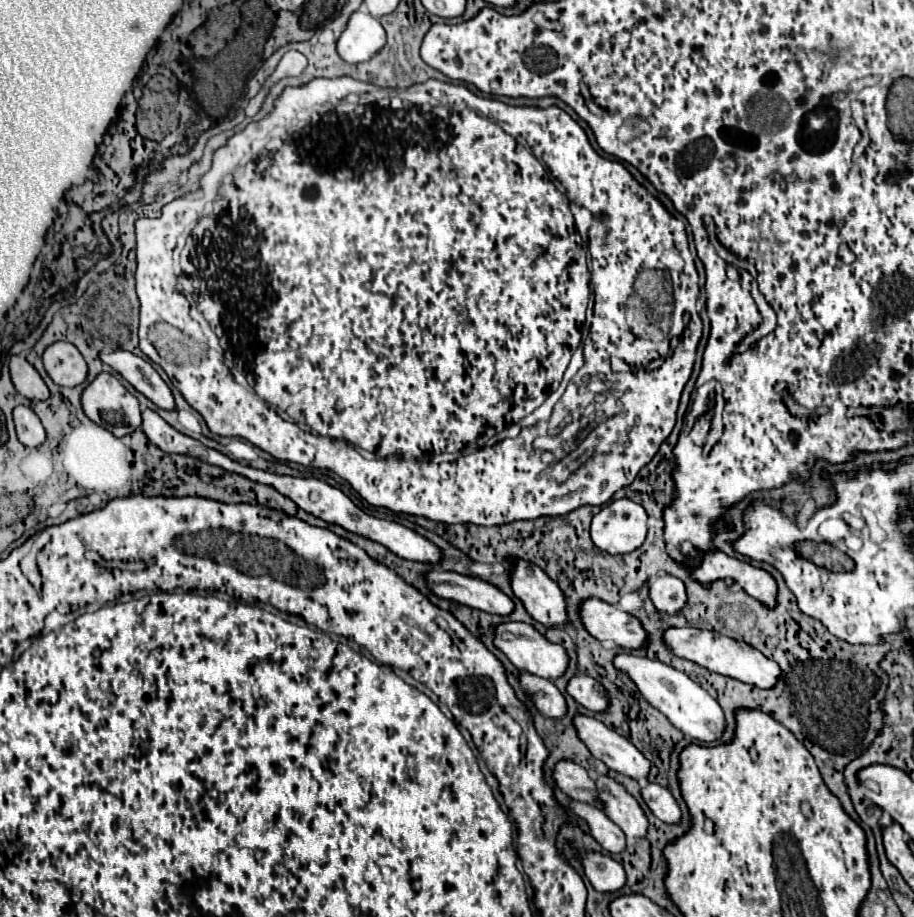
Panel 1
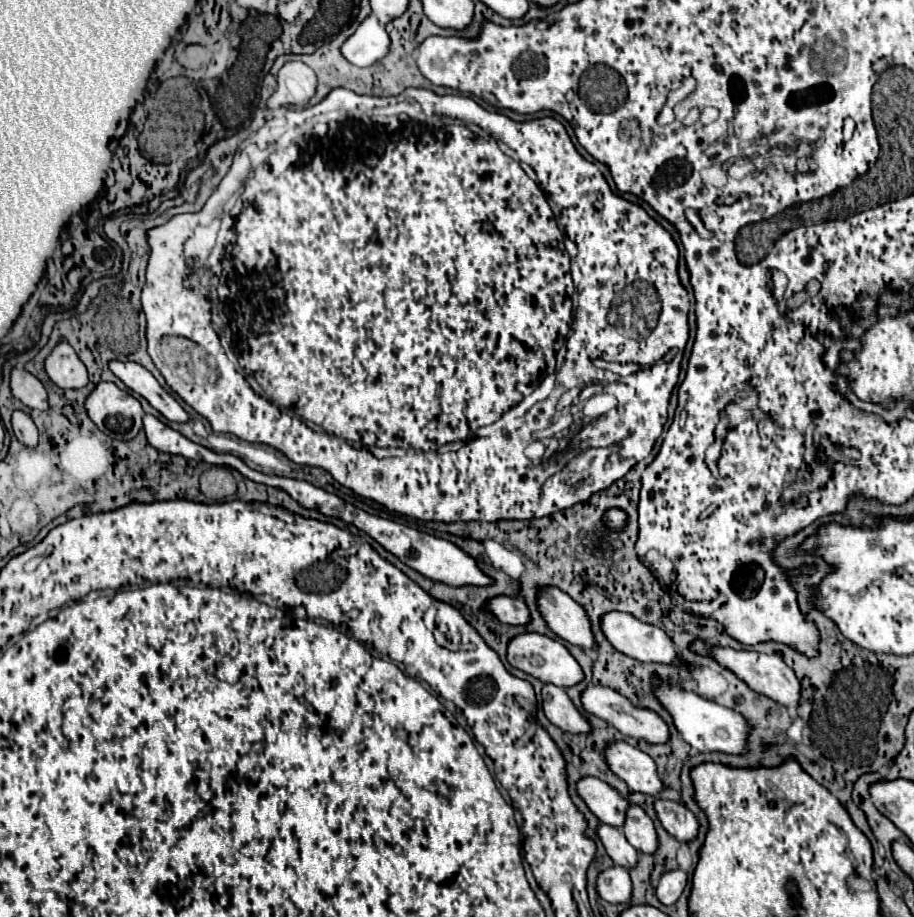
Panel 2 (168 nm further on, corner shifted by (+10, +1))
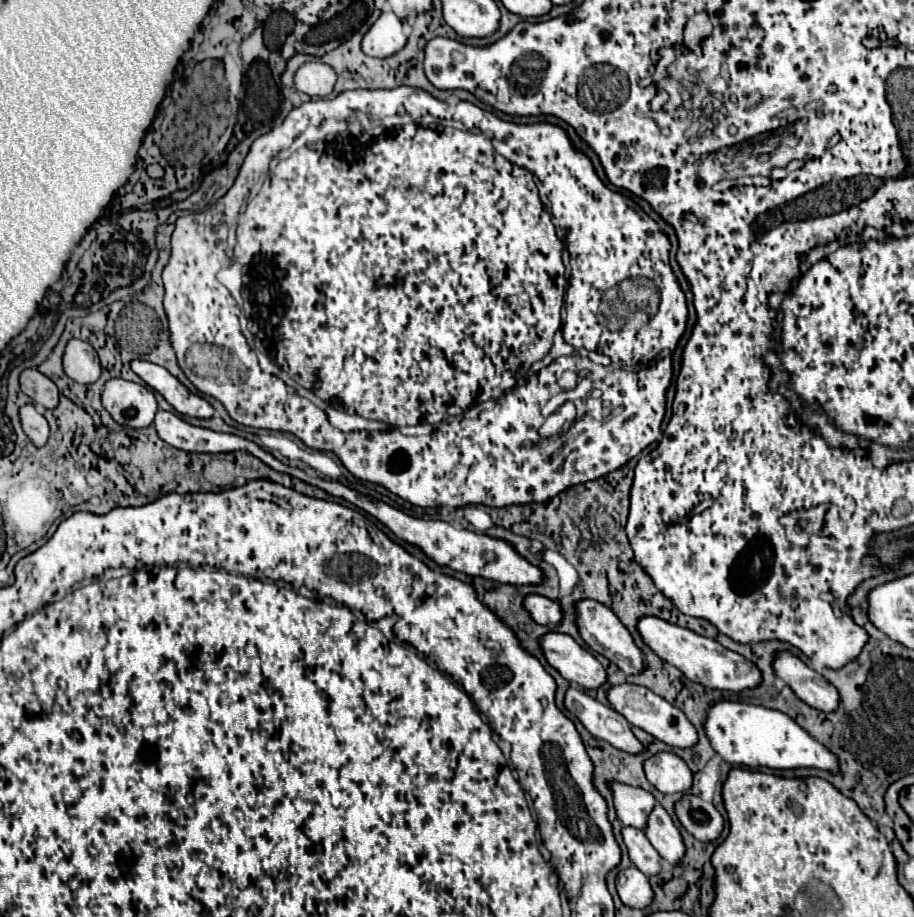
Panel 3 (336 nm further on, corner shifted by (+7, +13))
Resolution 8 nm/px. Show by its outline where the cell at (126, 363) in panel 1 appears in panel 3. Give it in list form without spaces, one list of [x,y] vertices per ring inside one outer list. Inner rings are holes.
[[[132,361],[134,373],[152,389],[156,389],[178,413],[198,419],[214,417],[214,407],[196,393],[190,393],[168,369],[150,361]]]

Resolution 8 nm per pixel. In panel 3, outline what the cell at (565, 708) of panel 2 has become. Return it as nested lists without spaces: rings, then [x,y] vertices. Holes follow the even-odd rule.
[[[570,687],[564,699],[564,705],[568,711],[572,711],[580,723],[598,739],[608,741],[620,751],[638,755],[644,753],[646,747],[634,737],[630,723],[616,711],[610,709],[590,695],[586,695],[580,687]]]

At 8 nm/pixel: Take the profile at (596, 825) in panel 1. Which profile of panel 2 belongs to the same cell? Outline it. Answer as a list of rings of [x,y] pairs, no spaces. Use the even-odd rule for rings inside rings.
[[[597,825],[597,837],[601,839],[607,855],[615,861],[615,865],[631,869],[637,865],[637,851],[629,845],[621,829],[615,829],[611,825]]]

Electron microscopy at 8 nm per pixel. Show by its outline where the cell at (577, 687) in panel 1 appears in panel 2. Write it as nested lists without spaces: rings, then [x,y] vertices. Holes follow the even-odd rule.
[[[593,685],[593,687],[587,687],[583,693],[581,693],[581,703],[583,703],[583,709],[603,721],[607,721],[609,725],[613,725],[615,729],[619,729],[623,735],[629,735],[629,737],[637,737],[637,739],[645,739],[649,743],[665,743],[669,739],[669,729],[667,725],[663,723],[663,719],[649,711],[649,709],[637,709],[629,703],[629,699],[625,699],[623,695],[619,695],[617,691],[611,691],[609,687],[601,687],[601,685]]]

